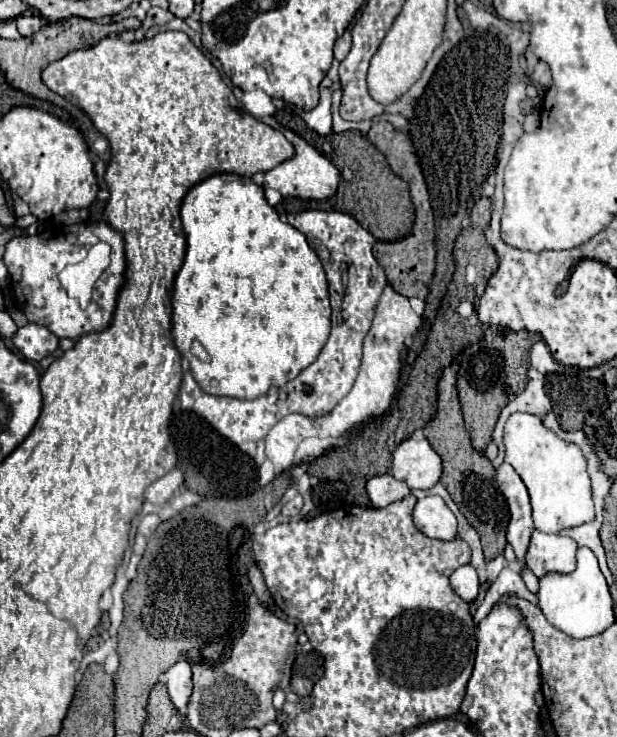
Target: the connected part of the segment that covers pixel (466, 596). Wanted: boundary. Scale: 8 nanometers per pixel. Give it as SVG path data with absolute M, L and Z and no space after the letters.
M462 565L458 567L452 577L450 577L450 585L452 589L466 601L472 603L478 597L478 589L480 589L480 581L478 581L478 573L472 565Z

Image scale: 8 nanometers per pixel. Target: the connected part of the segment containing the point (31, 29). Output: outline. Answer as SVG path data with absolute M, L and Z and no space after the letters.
M28 11L20 17L16 17L16 25L18 25L18 31L20 31L22 37L30 37L32 33L36 33L42 27L42 19L40 19L38 13Z

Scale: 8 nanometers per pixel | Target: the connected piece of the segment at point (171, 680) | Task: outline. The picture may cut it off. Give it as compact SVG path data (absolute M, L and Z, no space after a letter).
M178 661L174 663L166 673L164 673L164 685L168 689L168 695L174 703L174 707L184 713L186 703L192 693L192 671L188 661Z

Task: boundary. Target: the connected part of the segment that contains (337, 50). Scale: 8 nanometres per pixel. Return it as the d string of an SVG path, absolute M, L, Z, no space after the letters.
M344 31L342 37L338 37L336 45L334 45L334 57L338 61L342 61L342 57L346 57L350 51L350 31Z

